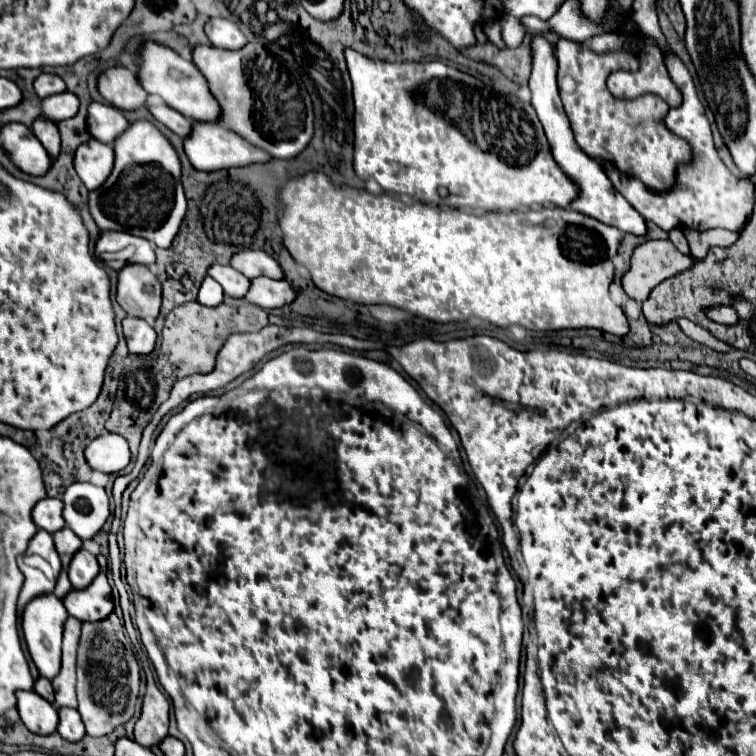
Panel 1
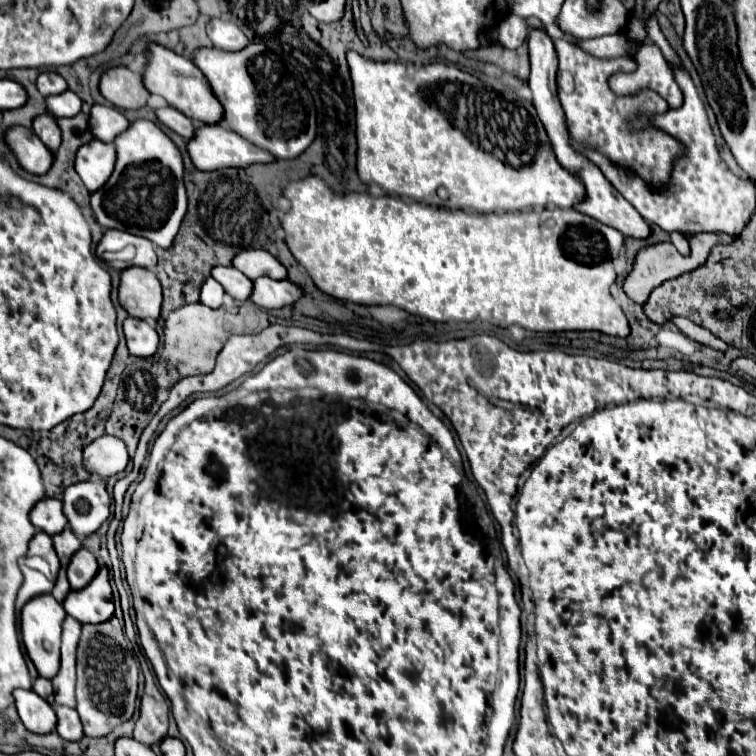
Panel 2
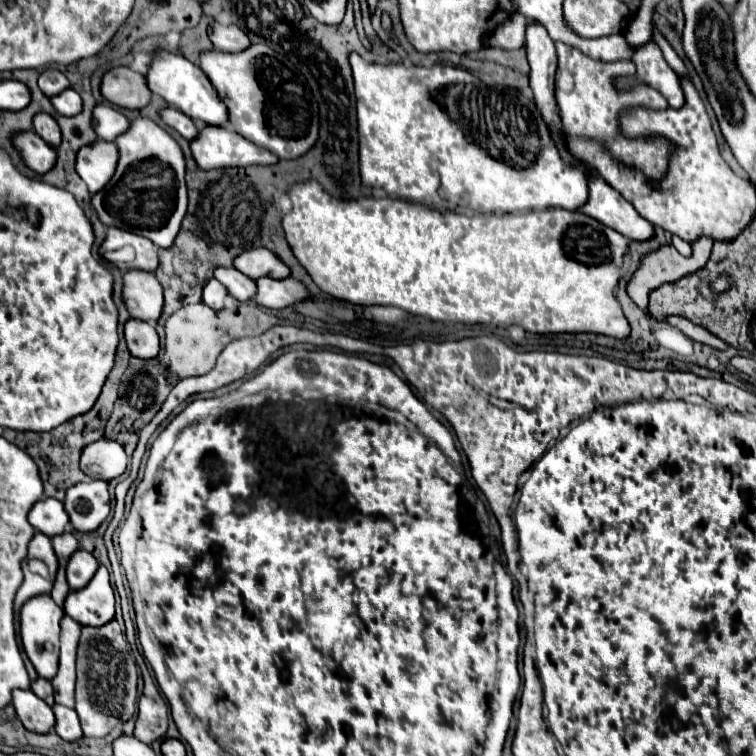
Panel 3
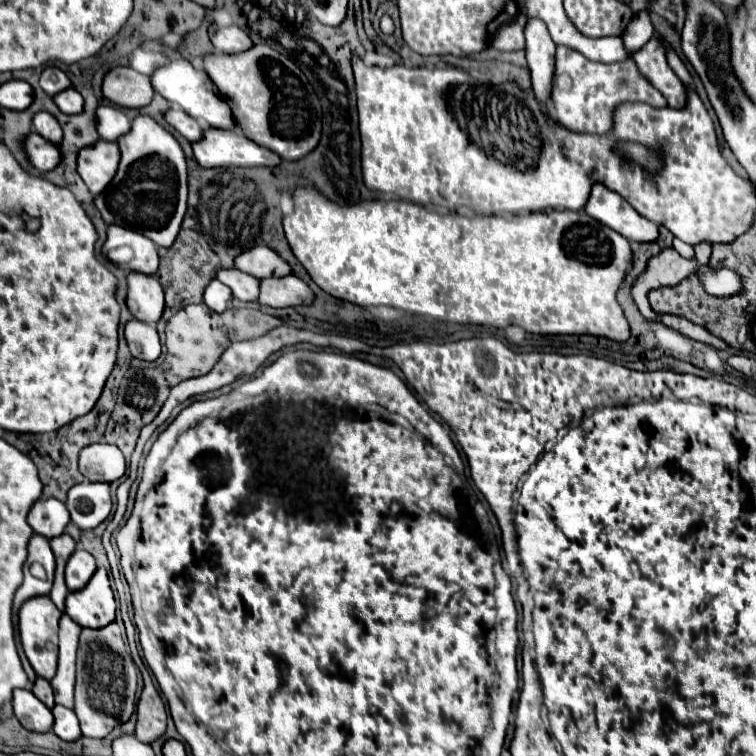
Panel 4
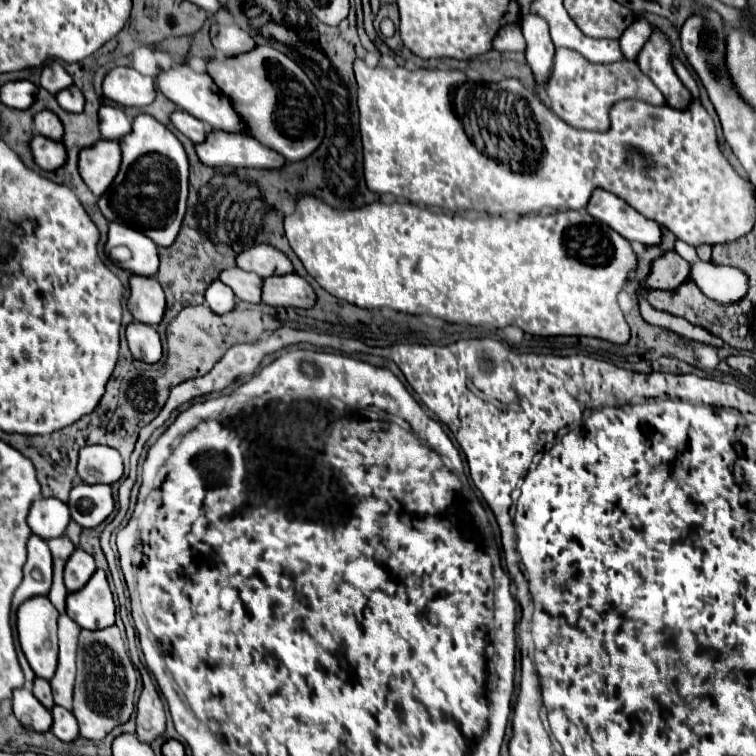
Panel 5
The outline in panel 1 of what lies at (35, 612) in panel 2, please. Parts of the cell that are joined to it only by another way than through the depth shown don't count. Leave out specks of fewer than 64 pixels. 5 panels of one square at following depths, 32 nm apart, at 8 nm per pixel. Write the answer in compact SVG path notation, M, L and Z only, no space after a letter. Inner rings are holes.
M44 594L36 596L22 614L22 630L24 630L24 640L30 652L30 658L34 660L36 668L40 670L40 676L44 678L54 678L60 672L60 662L62 662L62 628L68 618L68 610L64 608L62 600L56 598L54 594Z

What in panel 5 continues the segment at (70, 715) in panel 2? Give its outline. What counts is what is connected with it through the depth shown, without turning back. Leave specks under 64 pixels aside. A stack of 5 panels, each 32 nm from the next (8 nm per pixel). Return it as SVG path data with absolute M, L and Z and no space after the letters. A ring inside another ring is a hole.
M54 706L52 708L52 716L54 716L54 722L52 722L50 730L54 732L54 736L58 736L64 742L72 742L72 740L76 740L80 736L78 724L76 724L74 714L70 710Z

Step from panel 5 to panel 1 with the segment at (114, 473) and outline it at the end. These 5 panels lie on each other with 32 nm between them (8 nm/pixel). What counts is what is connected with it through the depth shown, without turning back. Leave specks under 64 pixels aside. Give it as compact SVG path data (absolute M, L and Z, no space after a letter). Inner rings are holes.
M104 432L86 448L86 460L94 470L100 470L104 474L120 472L130 462L128 442L112 432Z

